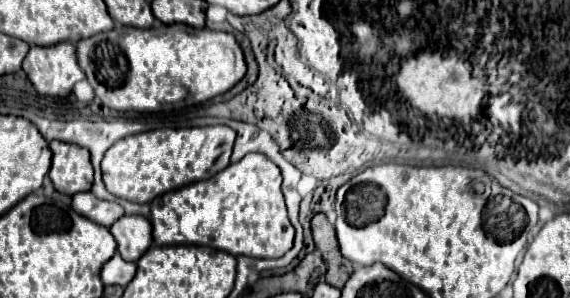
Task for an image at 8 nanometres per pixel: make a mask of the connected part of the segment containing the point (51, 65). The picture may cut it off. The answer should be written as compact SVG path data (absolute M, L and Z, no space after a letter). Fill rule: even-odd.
M73 43L31 47L23 61L23 71L37 93L53 97L67 97L73 85L85 79L81 67L77 65Z

